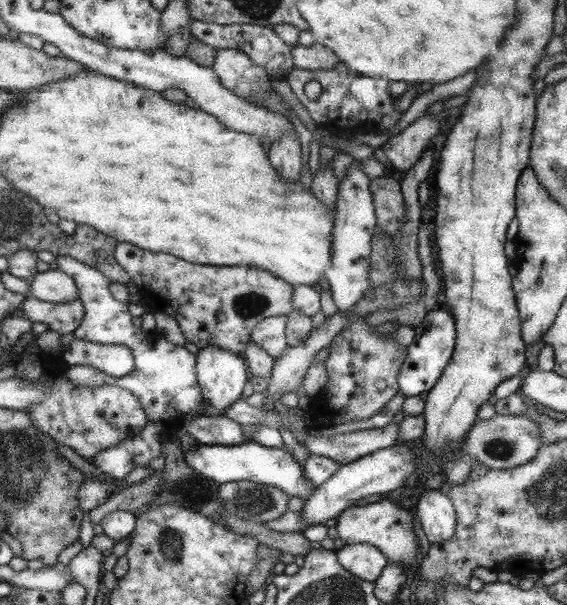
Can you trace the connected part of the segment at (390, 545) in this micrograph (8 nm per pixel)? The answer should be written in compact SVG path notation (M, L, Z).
M380 499L363 506L351 507L348 511L341 512L335 517L335 529L338 533L338 541L342 545L353 543L366 543L374 545L385 555L389 563L401 562L403 570L406 570L417 555L417 541L413 535L413 515L407 509L401 509L399 505Z

